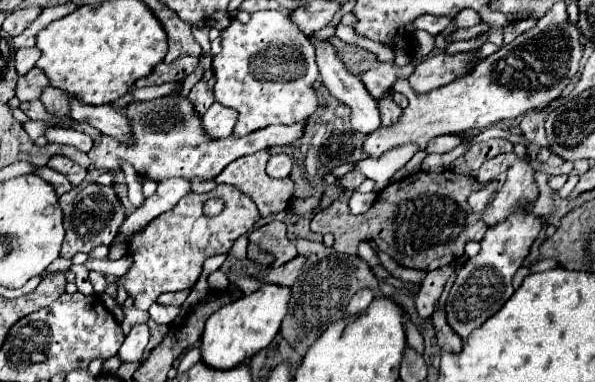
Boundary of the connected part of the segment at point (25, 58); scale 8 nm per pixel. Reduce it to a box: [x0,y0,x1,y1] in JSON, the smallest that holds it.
[16,47,40,75]

